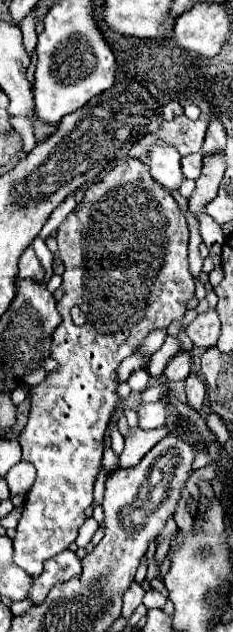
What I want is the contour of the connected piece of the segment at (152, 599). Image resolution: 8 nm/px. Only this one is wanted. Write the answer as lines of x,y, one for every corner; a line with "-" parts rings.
150,589
150,591
144,595
144,605
146,605
146,609
160,609
160,607
164,607
164,603
166,603
166,597
164,597
160,591

